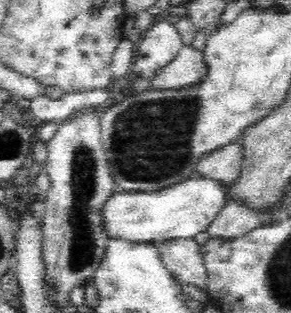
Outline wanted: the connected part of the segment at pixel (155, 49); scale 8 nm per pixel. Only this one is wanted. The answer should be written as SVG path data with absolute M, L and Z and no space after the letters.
M166 20L154 22L147 31L142 33L141 45L134 50L133 74L135 79L151 79L169 65L177 53L184 47L181 34L175 25Z

